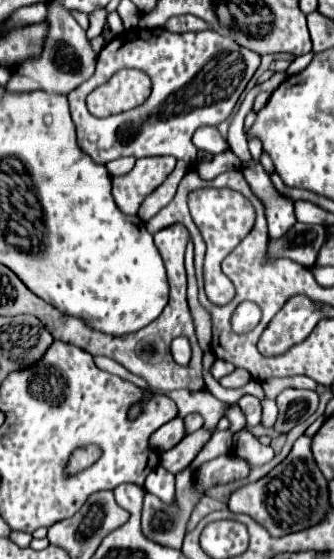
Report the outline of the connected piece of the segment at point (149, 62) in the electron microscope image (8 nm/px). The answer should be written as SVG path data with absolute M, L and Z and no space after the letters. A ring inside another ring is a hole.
M137 27L131 31L123 31L99 53L95 75L67 95L71 117L77 125L79 147L99 165L127 155L135 159L173 155L175 159L195 163L197 149L191 143L195 129L203 125L219 125L231 115L239 95L247 87L259 63L261 57L255 51L237 45L233 39L219 35L213 29L181 35L171 33L163 27ZM123 67L135 67L149 75L153 83L149 99L141 107L119 115L103 119L93 117L85 105L87 95L109 81L111 73Z

